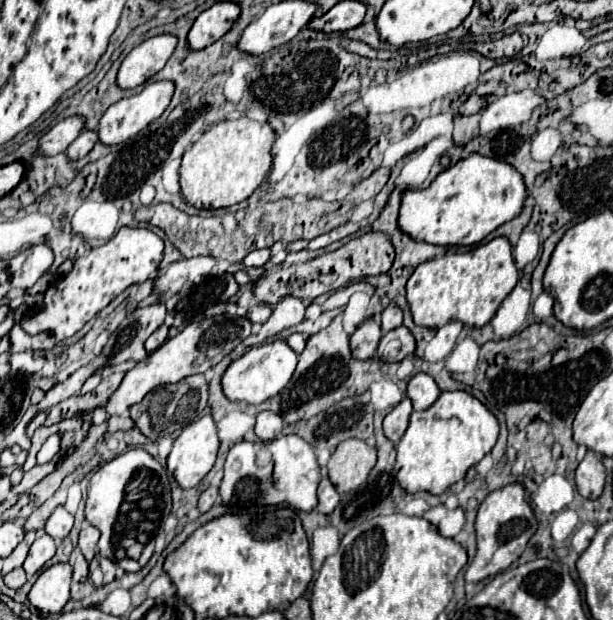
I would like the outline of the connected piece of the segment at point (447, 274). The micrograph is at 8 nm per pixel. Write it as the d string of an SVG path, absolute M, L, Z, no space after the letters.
M493 238L469 252L449 252L419 264L407 282L407 302L413 308L417 326L435 328L449 320L461 320L463 324L481 328L493 318L517 280L519 274L511 256L511 244L507 238Z

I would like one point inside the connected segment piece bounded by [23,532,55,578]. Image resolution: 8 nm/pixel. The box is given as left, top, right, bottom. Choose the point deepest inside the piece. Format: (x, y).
(43, 548)

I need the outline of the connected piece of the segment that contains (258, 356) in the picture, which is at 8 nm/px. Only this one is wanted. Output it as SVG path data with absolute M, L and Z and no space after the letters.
M273 340L273 342L253 346L227 366L221 380L223 394L229 400L237 400L245 404L261 404L267 398L279 394L279 390L287 386L287 382L291 380L291 374L295 372L295 366L297 366L297 354L289 348L285 340Z

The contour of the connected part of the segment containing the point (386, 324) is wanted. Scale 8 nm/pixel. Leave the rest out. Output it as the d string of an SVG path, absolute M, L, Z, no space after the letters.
M391 302L391 304L381 312L381 322L383 322L383 324L381 324L381 326L383 326L383 332L389 332L389 330L401 326L401 308Z

